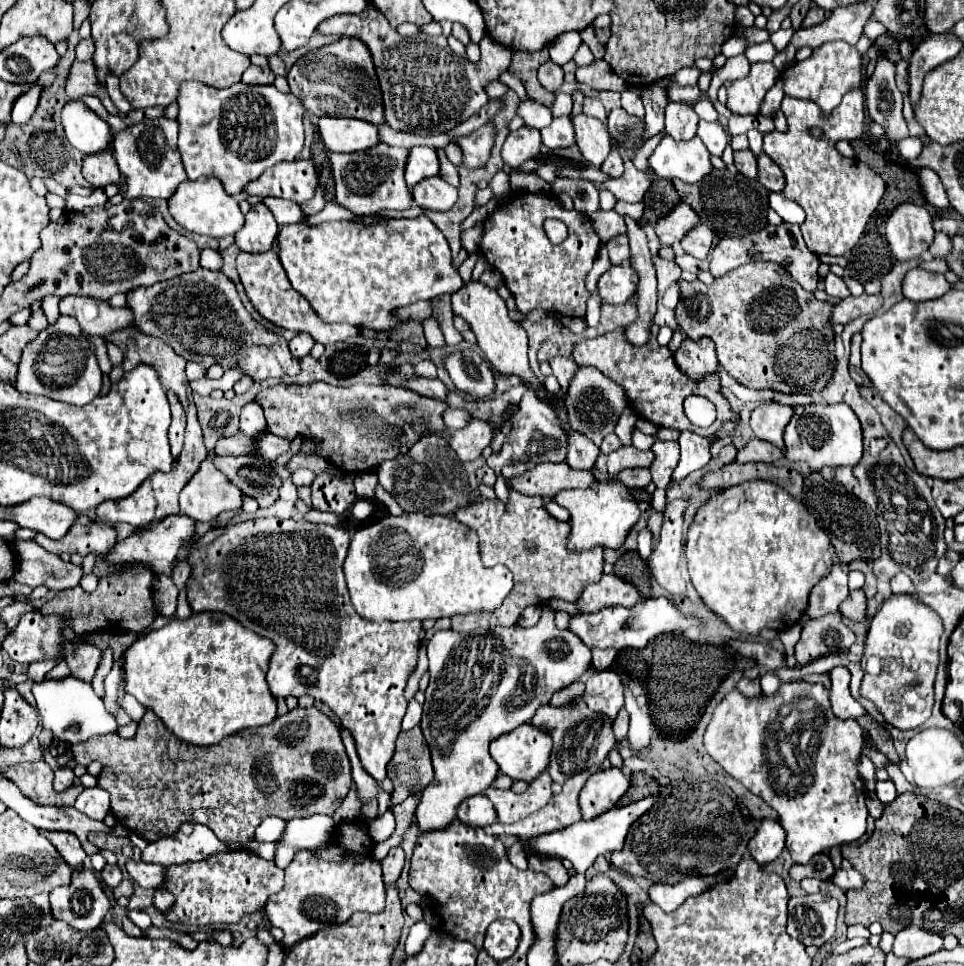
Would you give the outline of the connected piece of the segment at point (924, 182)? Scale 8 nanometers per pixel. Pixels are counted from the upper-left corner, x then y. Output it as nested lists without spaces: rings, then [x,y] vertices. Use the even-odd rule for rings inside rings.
[[[921,168],[918,173],[919,182],[925,198],[938,208],[948,208],[948,196],[939,176],[930,168]]]

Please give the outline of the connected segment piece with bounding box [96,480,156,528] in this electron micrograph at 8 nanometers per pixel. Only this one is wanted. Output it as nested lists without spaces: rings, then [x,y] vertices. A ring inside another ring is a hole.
[[[146,480],[130,498],[122,498],[122,502],[102,502],[102,506],[96,508],[96,514],[100,520],[106,522],[126,522],[136,528],[144,528],[154,520],[156,500],[152,494],[150,480]]]

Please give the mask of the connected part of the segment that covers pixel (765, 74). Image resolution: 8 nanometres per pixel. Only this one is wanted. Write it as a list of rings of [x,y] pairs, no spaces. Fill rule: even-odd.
[[[758,62],[750,66],[750,74],[746,78],[736,80],[728,88],[728,108],[734,114],[758,114],[760,104],[766,92],[774,86],[780,72],[774,70],[772,62]]]

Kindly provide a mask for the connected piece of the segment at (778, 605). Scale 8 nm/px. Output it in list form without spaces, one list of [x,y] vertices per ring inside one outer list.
[[[744,482],[742,486],[734,486],[730,490],[722,490],[718,494],[718,498],[714,500],[708,500],[694,516],[690,528],[688,528],[688,534],[686,534],[686,560],[688,560],[688,574],[690,574],[690,580],[698,592],[698,596],[702,598],[702,602],[714,612],[718,614],[734,632],[740,632],[740,634],[750,634],[750,636],[758,636],[760,630],[764,628],[774,628],[774,630],[786,630],[790,626],[794,626],[806,606],[808,606],[808,594],[810,590],[814,588],[814,584],[818,584],[828,572],[830,572],[830,566],[834,564],[834,552],[832,552],[832,544],[830,544],[830,538],[824,534],[824,530],[820,530],[820,526],[816,524],[816,520],[812,518],[812,514],[806,510],[806,506],[798,500],[794,500],[784,488],[776,486],[776,484],[770,484],[770,482]]]

